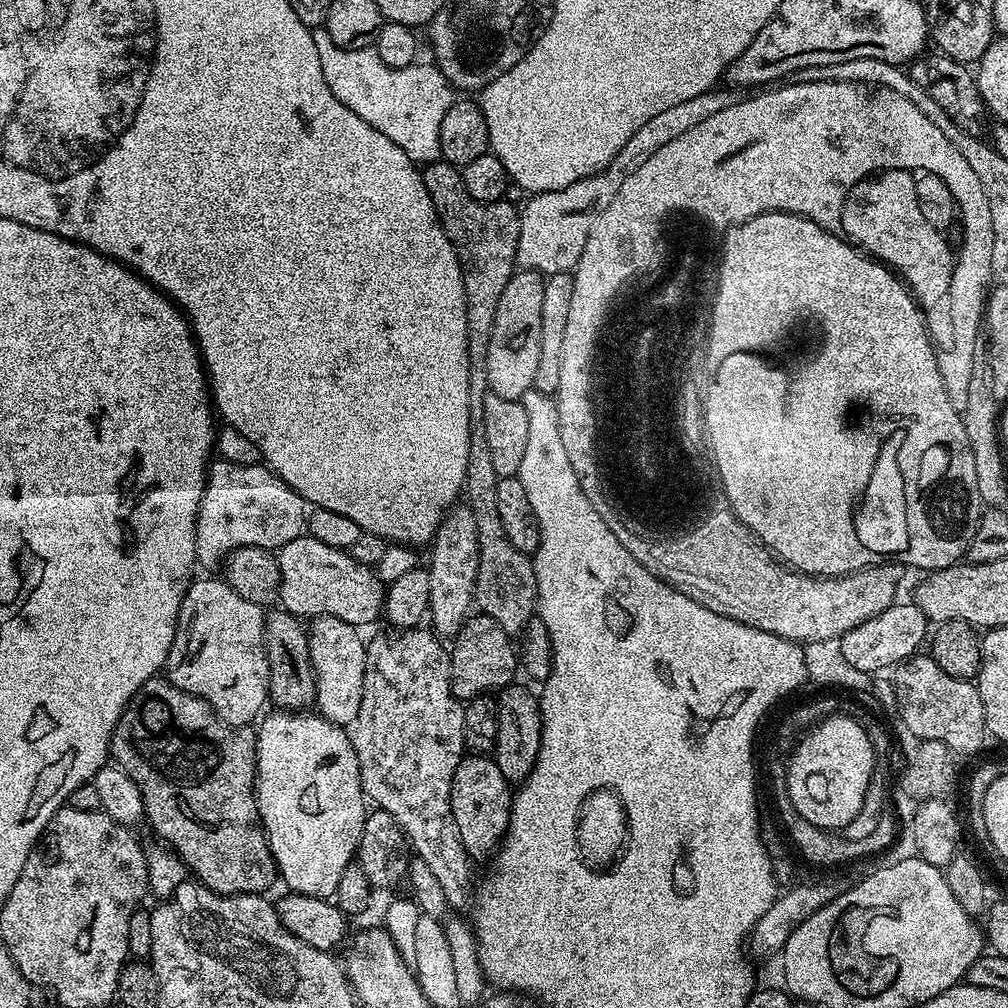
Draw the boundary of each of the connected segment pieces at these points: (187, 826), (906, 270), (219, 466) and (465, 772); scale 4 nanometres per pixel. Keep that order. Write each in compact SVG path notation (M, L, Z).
M166 678L148 680L134 694L134 698L120 715L116 729L112 732L111 759L115 767L120 768L138 786L138 794L142 794L144 803L144 820L158 835L171 851L175 852L190 869L197 881L220 896L241 896L242 894L264 894L272 883L277 883L276 860L268 845L268 836L264 833L264 825L260 823L260 811L256 805L256 732L251 727L235 728L225 720L219 720L209 704L202 698L190 694L186 690L176 688Z
M900 169L886 171L860 180L848 192L843 206L841 231L843 235L858 245L865 253L894 269L907 283L913 297L921 307L925 325L936 348L946 349L953 343L955 329L950 317L950 282L953 278L955 257L953 249L939 230L928 220L922 210L916 188L915 175Z
M219 458L211 461L204 482L204 493L196 515L196 562L202 569L212 568L231 556L234 550L258 546L278 550L302 535L306 528L306 501L288 483L263 463L235 464Z
M468 754L460 761L458 770L454 770L452 789L450 790L450 810L454 814L454 826L458 826L458 834L465 852L473 861L487 861L499 849L504 833L508 830L508 819L512 813L514 792L510 782L498 770L495 759L488 754Z

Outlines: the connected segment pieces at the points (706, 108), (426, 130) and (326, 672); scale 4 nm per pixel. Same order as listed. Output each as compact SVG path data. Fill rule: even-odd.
M717 86L711 92L703 92L686 102L677 102L675 106L654 114L650 122L638 126L638 131L632 135L630 142L618 150L614 162L610 162L610 166L598 174L587 176L562 190L535 193L529 199L532 201L525 208L519 209L517 265L530 272L539 272L545 277L559 272L572 272L582 254L582 246L586 246L586 238L590 238L590 226L594 226L598 214L606 210L610 202L614 202L614 194L618 194L622 182L626 182L626 178L630 178L630 174L634 174L634 170L638 170L638 166L642 166L650 154L662 150L666 142L674 142L674 138L686 134L686 130L694 130L698 122L706 122L706 118L719 114L741 99L739 91L728 86Z
M323 26L313 27L312 37L314 46L318 46L318 58L322 62L322 78L326 78L326 86L330 86L330 94L334 94L334 98L338 98L342 106L354 110L354 114L358 114L362 122L370 122L374 130L386 134L386 138L390 138L394 146L402 146L402 150L417 166L427 166L441 159L438 130L442 130L442 118L446 118L446 110L450 110L454 102L454 89L440 73L435 63L417 62L405 68L395 68L386 66L386 62L378 58L375 47L343 48L338 46L334 38L330 38L328 29Z
M318 616L311 621L308 628L308 663L312 670L312 678L316 682L316 703L315 707L318 709L319 715L325 716L330 722L339 724L341 726L351 726L354 722L354 718L358 718L358 706L362 706L362 678L364 677L364 671L366 670L366 662L364 661L364 650L366 647L365 641L360 641L360 636L353 625L342 622L338 618L333 616Z

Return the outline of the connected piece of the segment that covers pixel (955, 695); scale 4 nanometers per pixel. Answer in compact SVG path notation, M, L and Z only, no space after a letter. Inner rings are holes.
M917 654L910 659L897 664L891 673L890 679L896 688L895 715L899 722L906 723L912 735L918 739L942 742L951 749L954 754L960 752L976 752L986 741L986 729L984 726L984 711L982 710L982 698L978 694L975 683L972 680L950 677L938 666L938 662L928 654Z

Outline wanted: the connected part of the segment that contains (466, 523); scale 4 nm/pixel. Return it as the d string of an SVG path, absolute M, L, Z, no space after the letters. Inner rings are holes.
M460 504L445 513L433 536L430 546L430 602L428 620L437 635L448 637L456 635L467 620L474 602L478 570L478 532L474 516L467 505Z

